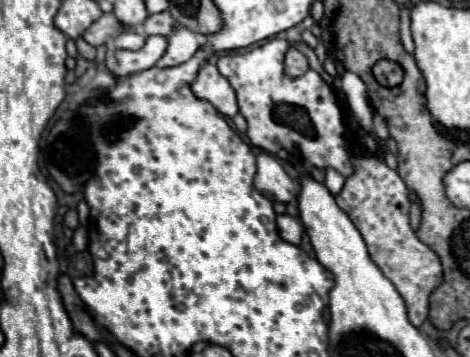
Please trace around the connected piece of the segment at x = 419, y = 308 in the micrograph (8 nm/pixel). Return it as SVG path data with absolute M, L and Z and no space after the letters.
M352 158L354 174L346 178L344 188L336 194L336 204L348 214L362 234L372 262L396 286L408 308L408 320L418 328L428 318L428 296L442 280L438 256L422 244L408 224L410 202L402 192L396 196L396 170L388 168L382 158Z

